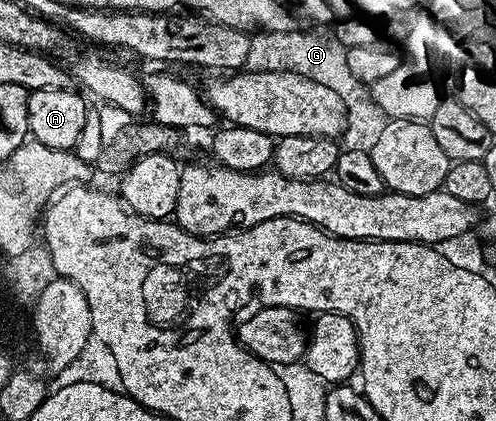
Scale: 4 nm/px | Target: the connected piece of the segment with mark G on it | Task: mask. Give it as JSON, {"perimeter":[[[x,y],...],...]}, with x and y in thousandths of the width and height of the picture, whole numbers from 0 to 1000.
{"perimeter":[[[659,62],[603,74],[520,74],[504,88],[492,164],[500,171],[583,171],[663,207],[692,235],[698,261],[690,349],[704,359],[742,363],[758,344],[780,280],[770,259],[752,245],[742,207],[702,164],[700,124],[702,116]]]}

